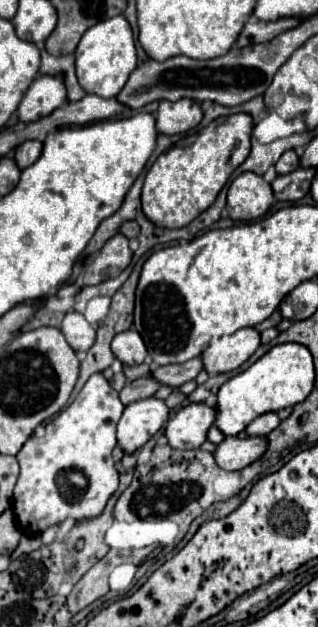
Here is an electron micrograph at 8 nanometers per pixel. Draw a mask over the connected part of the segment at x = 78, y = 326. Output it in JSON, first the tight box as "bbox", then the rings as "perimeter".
{"bbox":[61,312,95,352],"perimeter":[[[69,312],[63,318],[61,332],[63,332],[63,336],[69,342],[69,346],[75,352],[77,350],[89,350],[93,346],[93,342],[95,342],[95,330],[93,330],[93,326],[79,312]]]}

